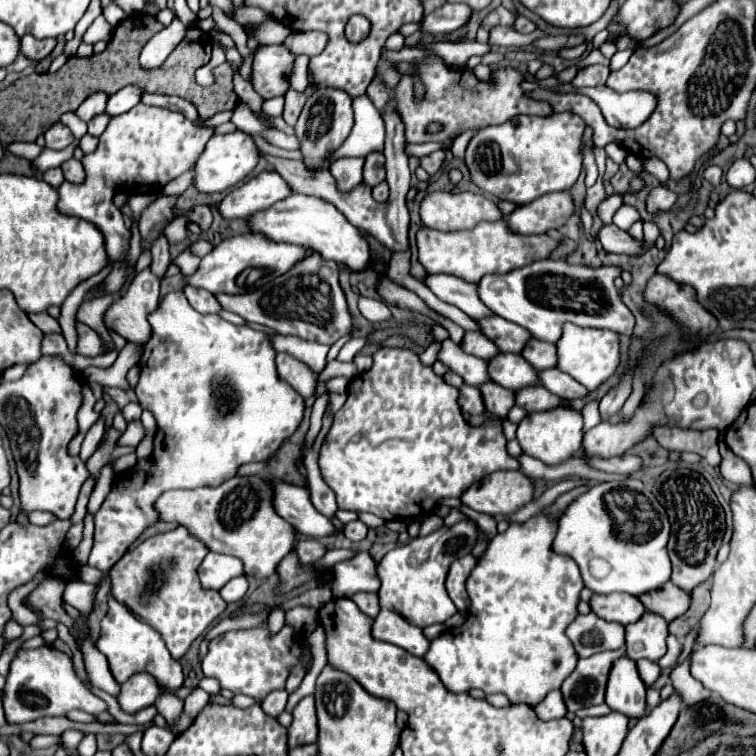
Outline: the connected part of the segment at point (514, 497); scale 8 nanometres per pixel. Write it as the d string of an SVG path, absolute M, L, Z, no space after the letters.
M497 471L473 483L461 503L487 515L511 515L531 501L533 485L521 471Z

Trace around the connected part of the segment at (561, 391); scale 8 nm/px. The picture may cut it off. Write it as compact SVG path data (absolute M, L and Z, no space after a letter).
M555 367L549 371L541 371L539 375L541 375L539 385L545 387L547 391L551 391L553 395L561 397L561 399L577 399L577 397L585 397L589 393L581 383L573 381L567 373L563 373Z

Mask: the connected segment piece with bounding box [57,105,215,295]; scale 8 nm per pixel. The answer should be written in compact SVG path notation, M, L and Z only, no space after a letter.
M135 105L131 111L117 115L109 121L105 133L99 137L99 147L95 153L83 157L85 167L85 181L81 185L75 183L61 183L57 189L57 209L63 215L73 215L79 219L85 219L99 227L103 239L105 239L105 251L111 259L117 259L113 271L105 279L105 291L103 293L115 293L119 295L119 289L125 281L125 263L123 257L129 247L131 231L123 223L121 211L113 205L113 195L119 187L141 187L141 183L149 183L149 193L161 189L165 183L173 181L181 173L189 171L201 151L205 149L205 143L213 135L215 127L195 127L189 119L185 119L181 113L169 111L165 107L149 107L149 105Z

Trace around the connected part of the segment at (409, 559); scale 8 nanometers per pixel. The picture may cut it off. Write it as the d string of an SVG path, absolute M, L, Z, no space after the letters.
M463 519L451 527L439 527L427 537L415 537L407 545L389 551L377 565L377 573L381 579L381 607L397 611L411 625L417 625L421 629L433 623L445 623L457 613L457 607L445 591L445 575L455 559L471 553L477 543L477 537L477 523L471 519Z

